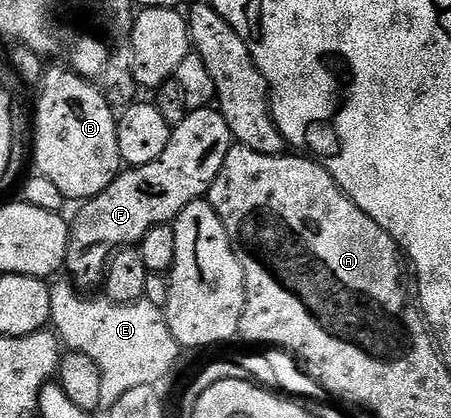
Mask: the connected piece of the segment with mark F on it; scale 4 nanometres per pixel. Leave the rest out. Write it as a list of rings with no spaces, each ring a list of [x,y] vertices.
[[[208,108],[206,110],[193,110],[187,113],[185,120],[177,124],[171,131],[169,145],[165,152],[153,160],[153,164],[144,166],[133,166],[124,169],[95,198],[86,199],[79,210],[79,215],[69,222],[71,235],[67,245],[67,260],[65,263],[65,274],[68,279],[80,291],[91,292],[95,285],[102,283],[105,278],[105,271],[112,258],[121,250],[138,247],[139,241],[149,232],[158,226],[166,226],[174,223],[177,215],[189,204],[200,201],[210,191],[213,180],[221,172],[225,164],[225,156],[229,156],[233,139],[229,132],[229,124],[225,124],[225,116],[219,113],[218,109]]]

